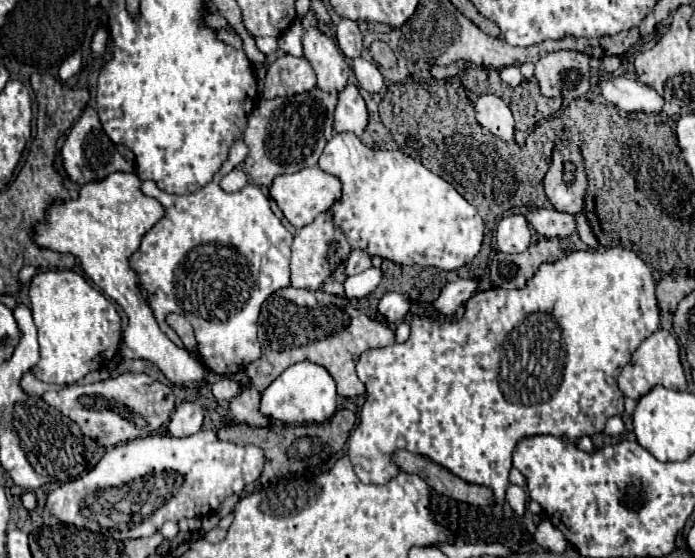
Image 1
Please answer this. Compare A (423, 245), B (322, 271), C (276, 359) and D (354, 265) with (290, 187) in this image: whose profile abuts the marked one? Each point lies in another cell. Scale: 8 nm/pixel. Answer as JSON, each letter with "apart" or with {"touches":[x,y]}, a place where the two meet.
{"A":{"touches":[338,181]},"B":{"touches":[314,220]},"C":"apart","D":"apart"}

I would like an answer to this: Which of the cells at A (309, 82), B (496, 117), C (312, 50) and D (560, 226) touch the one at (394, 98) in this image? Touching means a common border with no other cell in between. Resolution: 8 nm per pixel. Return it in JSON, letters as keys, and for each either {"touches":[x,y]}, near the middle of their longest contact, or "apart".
{"A":"apart","B":{"touches":[495,134]},"C":"apart","D":{"touches":[536,208]}}

